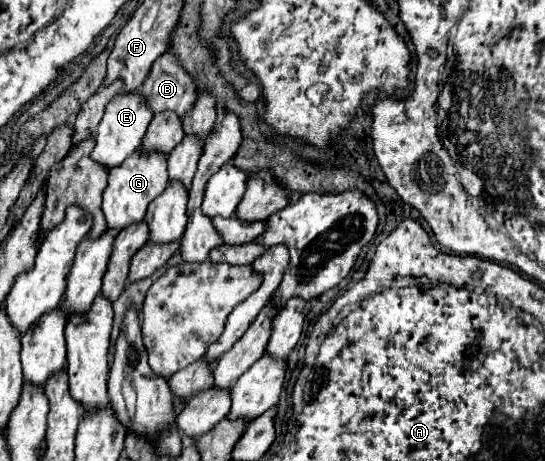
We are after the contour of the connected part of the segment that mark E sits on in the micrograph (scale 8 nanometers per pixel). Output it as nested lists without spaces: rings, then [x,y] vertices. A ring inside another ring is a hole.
[[[136,92],[124,94],[124,96],[122,94],[114,96],[112,102],[106,106],[104,118],[98,126],[96,146],[92,150],[92,160],[102,164],[106,170],[112,170],[118,164],[122,164],[130,154],[134,154],[140,148],[142,138],[146,134],[146,128],[148,128],[152,116],[154,116],[152,110],[146,106],[146,102],[140,96],[136,96]]]

